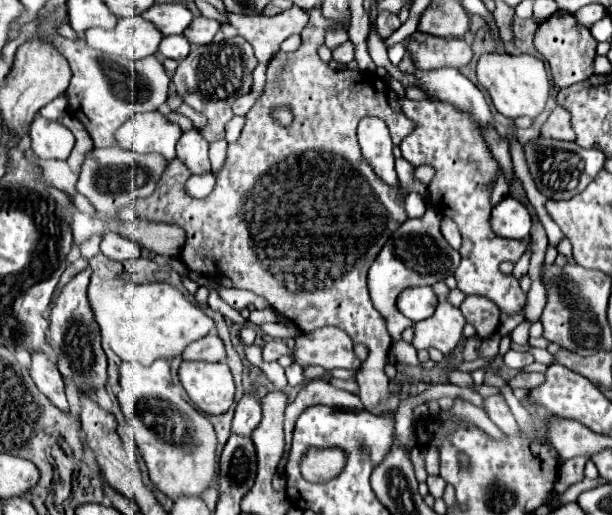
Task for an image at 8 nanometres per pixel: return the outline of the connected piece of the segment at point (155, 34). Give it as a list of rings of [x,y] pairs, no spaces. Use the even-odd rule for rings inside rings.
[[[142,16],[120,18],[114,30],[90,28],[84,36],[92,48],[124,60],[148,58],[162,42],[162,32]]]

